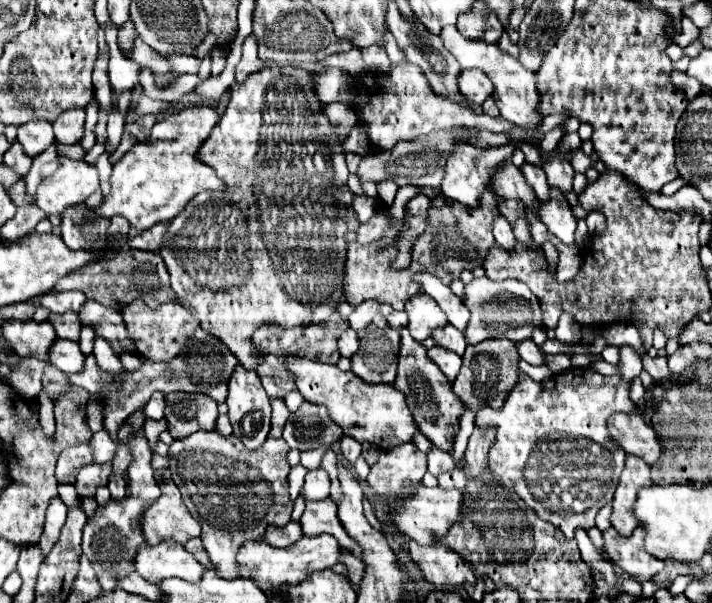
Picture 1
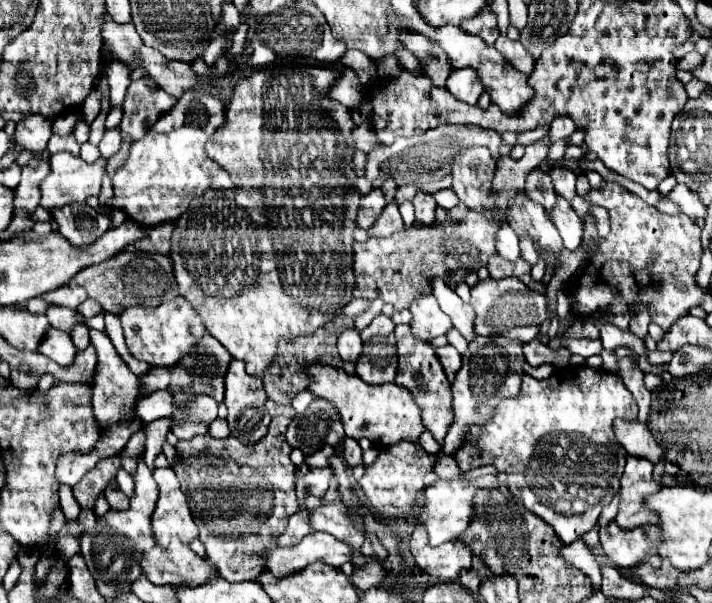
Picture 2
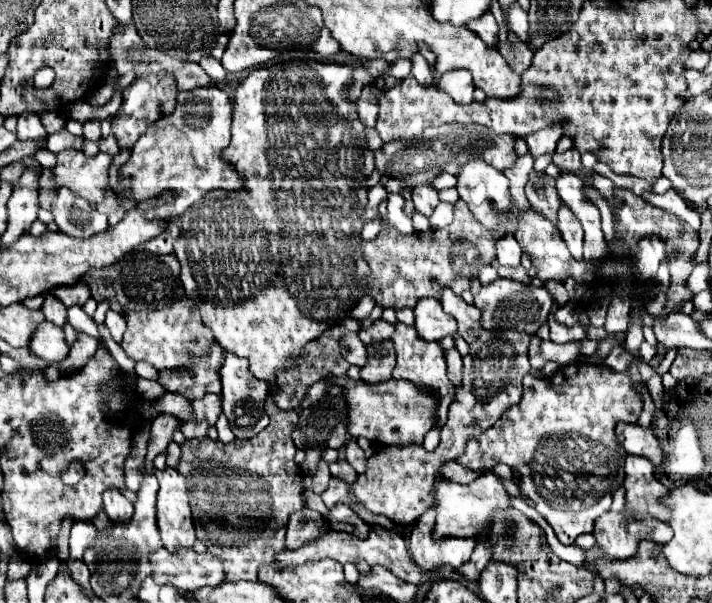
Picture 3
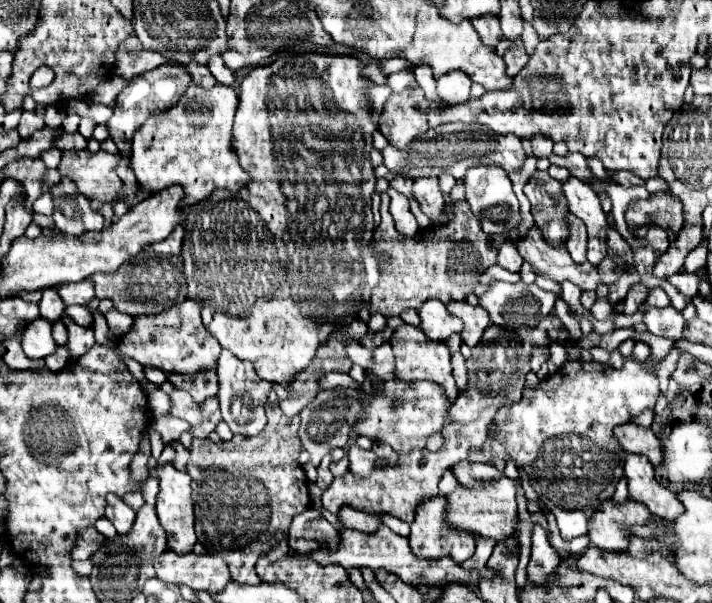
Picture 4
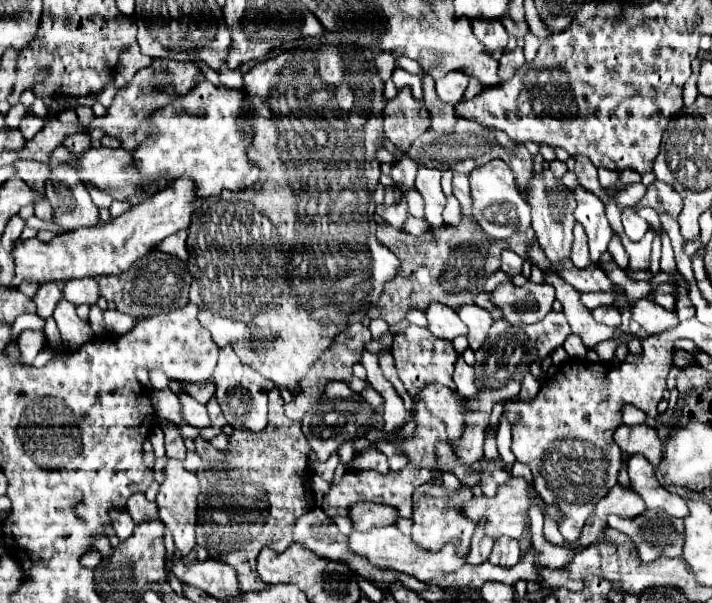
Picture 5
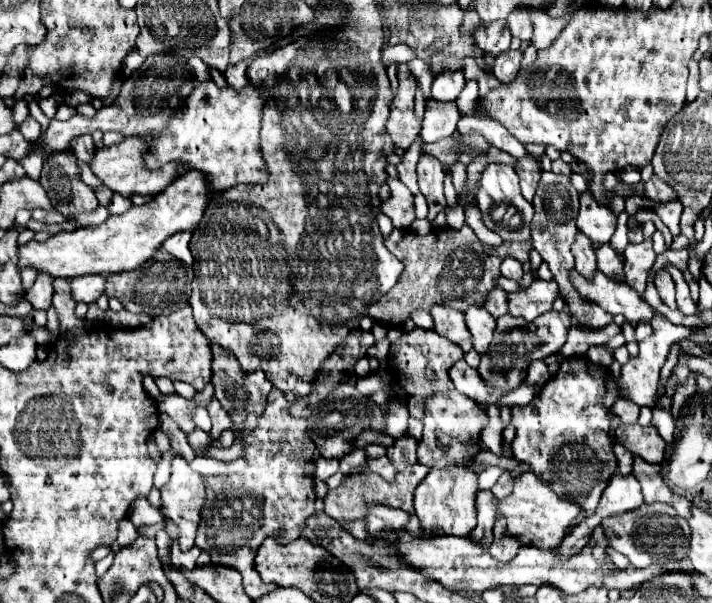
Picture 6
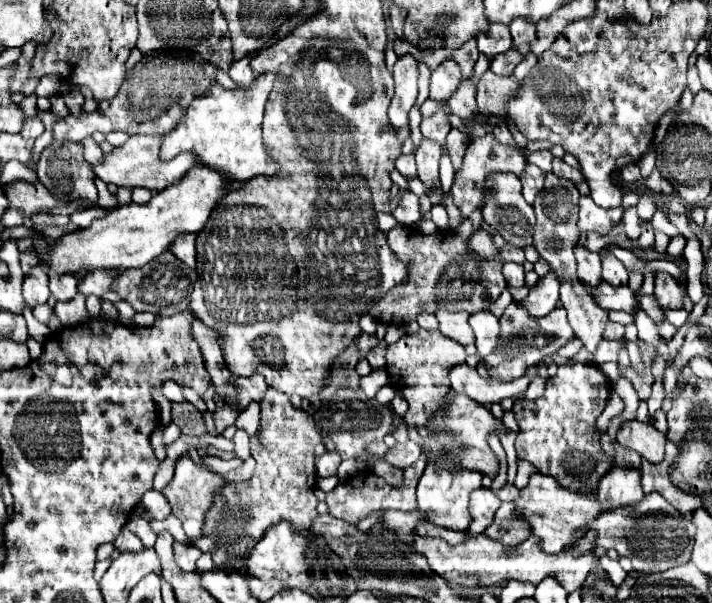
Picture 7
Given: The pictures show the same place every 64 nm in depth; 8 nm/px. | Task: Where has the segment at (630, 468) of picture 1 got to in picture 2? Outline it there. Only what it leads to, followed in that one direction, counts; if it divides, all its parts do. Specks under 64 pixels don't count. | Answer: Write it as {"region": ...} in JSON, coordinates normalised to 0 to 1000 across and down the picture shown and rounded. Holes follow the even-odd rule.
{"region":[[[882,756],[879,776],[874,786],[874,809],[871,809],[871,846],[865,856],[868,872],[874,876],[893,876],[902,869],[921,869],[927,859],[921,849],[904,842],[904,826],[919,816],[927,816],[927,803],[916,793],[916,769],[904,760]]]}

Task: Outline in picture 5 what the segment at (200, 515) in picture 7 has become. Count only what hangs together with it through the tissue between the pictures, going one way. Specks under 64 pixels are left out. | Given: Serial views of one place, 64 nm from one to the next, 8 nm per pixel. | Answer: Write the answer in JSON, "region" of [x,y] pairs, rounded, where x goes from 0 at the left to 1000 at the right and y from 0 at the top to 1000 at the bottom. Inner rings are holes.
{"region":[[[236,763],[233,773],[230,773],[230,783],[233,783],[233,796],[225,806],[225,816],[222,816],[222,826],[219,826],[225,862],[242,882],[244,902],[253,912],[253,919],[264,919],[275,905],[272,876],[275,876],[275,862],[278,862],[278,823],[284,816],[281,799],[278,799],[272,783],[267,783],[256,773],[253,763]]]}

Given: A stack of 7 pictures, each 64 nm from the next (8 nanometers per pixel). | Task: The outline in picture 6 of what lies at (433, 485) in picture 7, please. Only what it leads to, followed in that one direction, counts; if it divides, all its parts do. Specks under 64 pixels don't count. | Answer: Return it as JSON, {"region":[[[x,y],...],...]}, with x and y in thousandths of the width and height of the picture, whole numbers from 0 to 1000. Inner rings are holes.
{"region":[[[654,789],[654,793],[635,793],[635,796],[601,796],[584,809],[581,816],[581,852],[590,859],[593,872],[598,879],[615,879],[618,886],[635,886],[635,889],[657,889],[660,879],[669,872],[669,842],[666,842],[666,823],[671,813],[671,789]]]}

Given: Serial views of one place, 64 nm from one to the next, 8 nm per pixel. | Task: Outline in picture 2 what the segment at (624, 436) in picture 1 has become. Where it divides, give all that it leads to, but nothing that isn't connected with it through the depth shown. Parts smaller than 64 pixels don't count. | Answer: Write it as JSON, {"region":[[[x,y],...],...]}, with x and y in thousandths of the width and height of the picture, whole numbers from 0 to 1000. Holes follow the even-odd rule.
{"region":[[[865,697],[862,720],[865,720],[865,730],[876,740],[876,746],[885,756],[907,760],[916,769],[924,769],[927,760],[933,756],[930,740],[919,730],[919,723],[907,703]]]}

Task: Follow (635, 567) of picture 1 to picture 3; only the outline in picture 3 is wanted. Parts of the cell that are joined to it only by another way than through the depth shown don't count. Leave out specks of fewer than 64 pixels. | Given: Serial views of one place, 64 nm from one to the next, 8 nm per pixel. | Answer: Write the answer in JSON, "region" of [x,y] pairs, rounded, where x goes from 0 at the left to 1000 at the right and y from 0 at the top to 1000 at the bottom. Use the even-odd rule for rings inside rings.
{"region":[[[854,847],[834,866],[837,905],[854,925],[885,925],[893,919],[899,896],[937,900],[945,889],[942,874],[921,859],[876,859],[868,849]]]}

